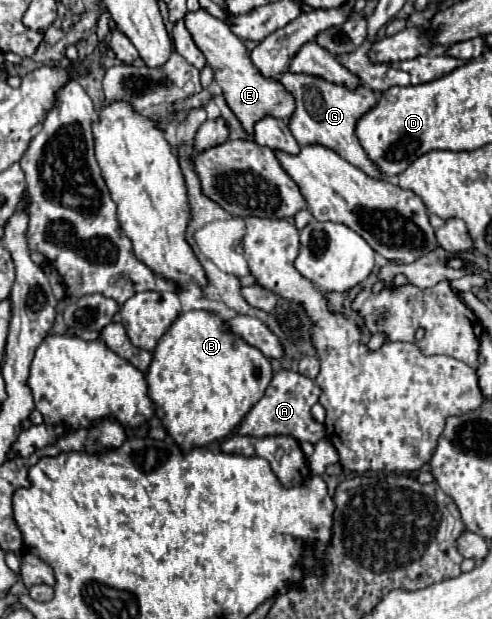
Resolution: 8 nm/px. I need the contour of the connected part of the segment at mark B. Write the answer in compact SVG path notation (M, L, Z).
M187 311L187 313L181 313L181 315L173 321L173 325L169 327L169 331L159 339L159 343L157 343L155 351L153 351L153 361L151 361L151 367L149 367L149 373L147 373L147 383L149 383L149 397L151 397L153 403L155 403L155 415L163 421L167 433L175 439L175 443L183 449L183 453L187 453L187 451L193 449L193 447L205 447L205 445L209 445L209 443L213 443L213 441L219 441L219 439L227 437L227 435L241 423L241 419L247 415L247 411L263 397L265 389L267 389L269 383L271 383L271 377L273 377L273 369L271 369L269 359L267 359L259 349L247 345L239 335L235 335L235 333L227 327L227 321L225 321L225 319L221 319L219 315L209 313L209 311Z

